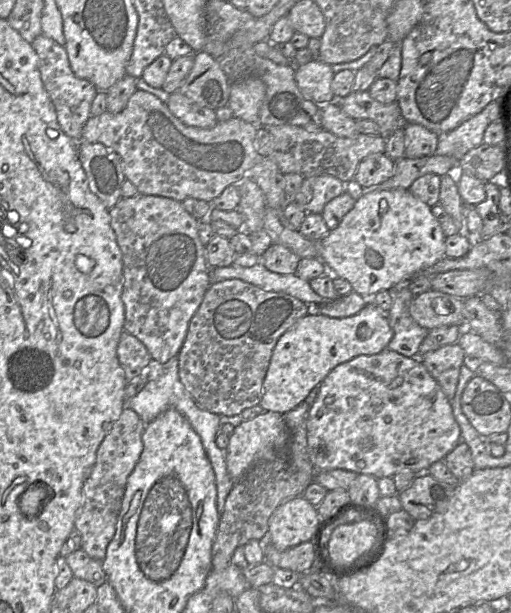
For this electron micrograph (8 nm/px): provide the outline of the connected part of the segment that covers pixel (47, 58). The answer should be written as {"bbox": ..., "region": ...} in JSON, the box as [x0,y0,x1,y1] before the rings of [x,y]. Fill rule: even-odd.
{"bbox":[31,34,98,142],"region":[[[43,34],[36,37],[31,44],[38,56],[41,81],[55,108],[57,121],[67,136],[79,142],[84,125],[90,118],[92,101],[98,91],[90,81],[74,75],[64,46]]]}

